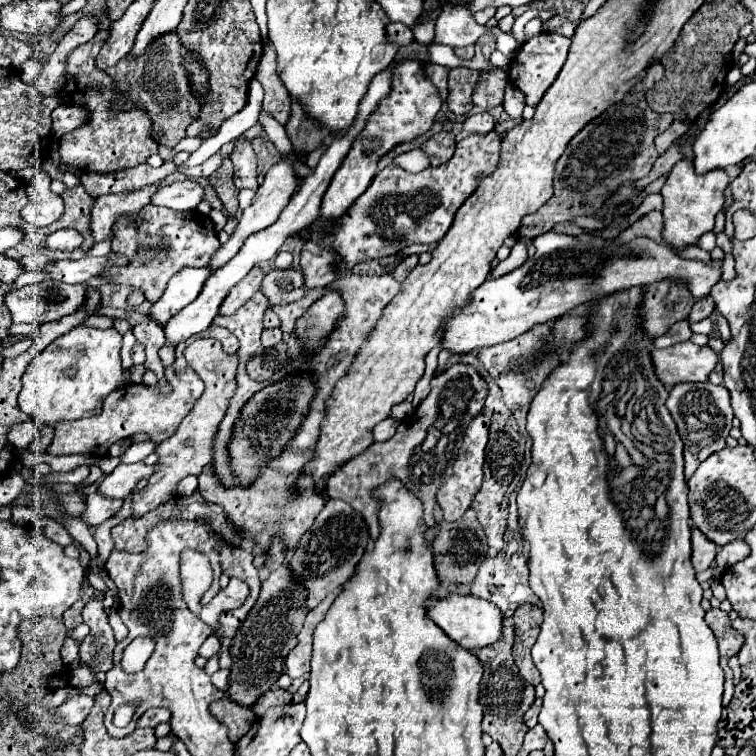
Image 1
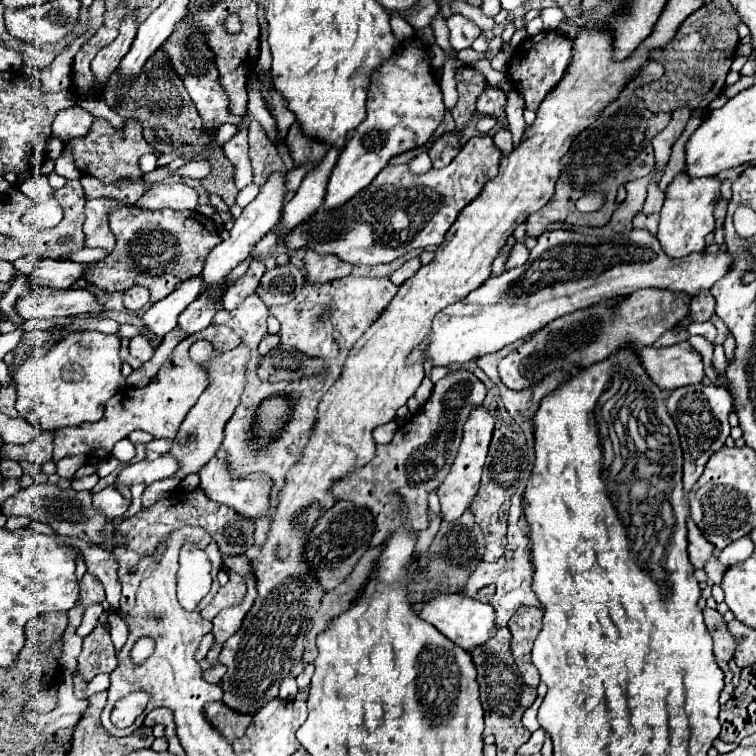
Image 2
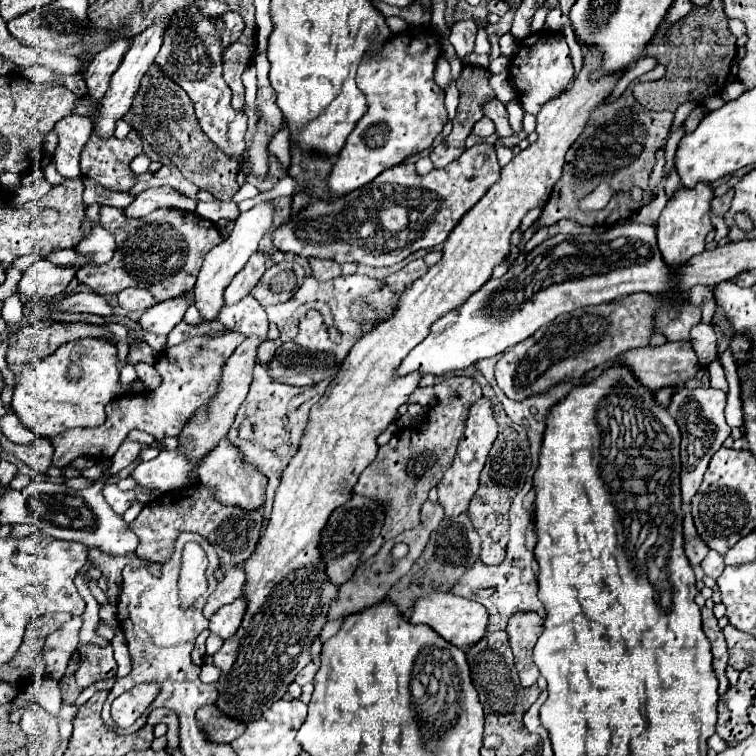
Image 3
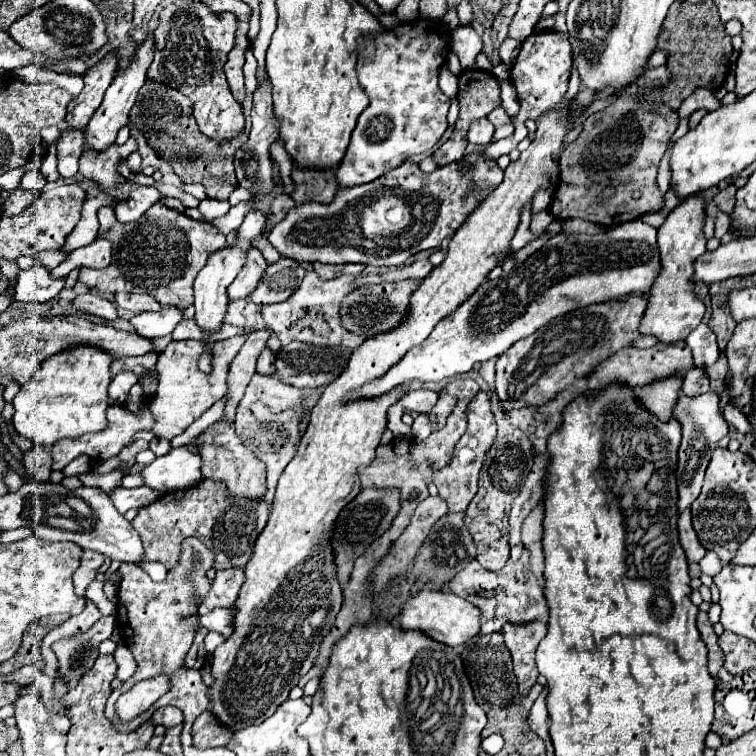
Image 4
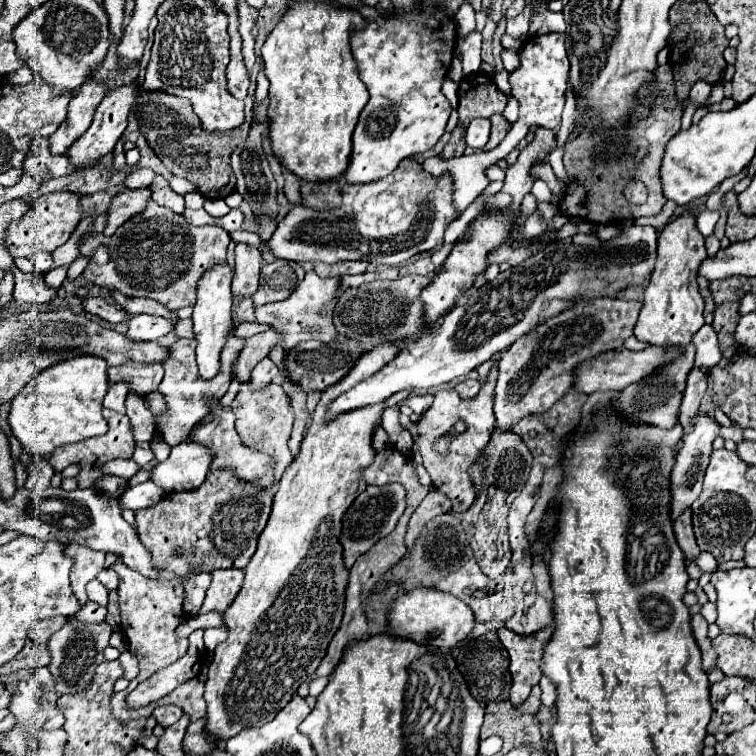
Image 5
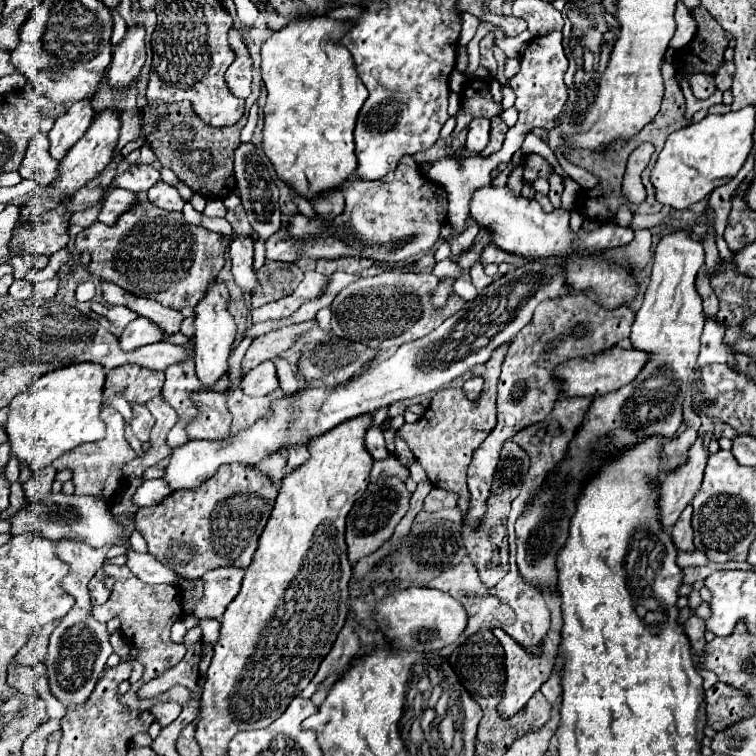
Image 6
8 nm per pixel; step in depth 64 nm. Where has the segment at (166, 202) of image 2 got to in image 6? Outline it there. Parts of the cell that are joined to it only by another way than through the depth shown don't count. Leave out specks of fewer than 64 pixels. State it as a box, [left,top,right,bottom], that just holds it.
[98,188,136,226]

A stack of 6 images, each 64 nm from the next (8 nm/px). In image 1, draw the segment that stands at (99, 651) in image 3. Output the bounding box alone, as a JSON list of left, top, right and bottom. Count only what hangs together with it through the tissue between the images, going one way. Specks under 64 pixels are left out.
[80,598,116,672]

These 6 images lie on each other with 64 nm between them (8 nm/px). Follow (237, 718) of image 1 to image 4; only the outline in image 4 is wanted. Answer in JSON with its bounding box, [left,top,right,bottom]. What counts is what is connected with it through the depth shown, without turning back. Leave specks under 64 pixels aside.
[192,710,234,748]

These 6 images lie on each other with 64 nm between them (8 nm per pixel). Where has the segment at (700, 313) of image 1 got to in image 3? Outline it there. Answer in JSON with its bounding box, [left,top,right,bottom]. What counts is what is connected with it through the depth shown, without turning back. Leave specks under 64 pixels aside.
[690,286,716,322]

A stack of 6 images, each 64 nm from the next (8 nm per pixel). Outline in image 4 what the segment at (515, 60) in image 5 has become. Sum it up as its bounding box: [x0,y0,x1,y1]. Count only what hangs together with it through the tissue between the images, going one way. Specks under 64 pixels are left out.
[499,37,521,68]

